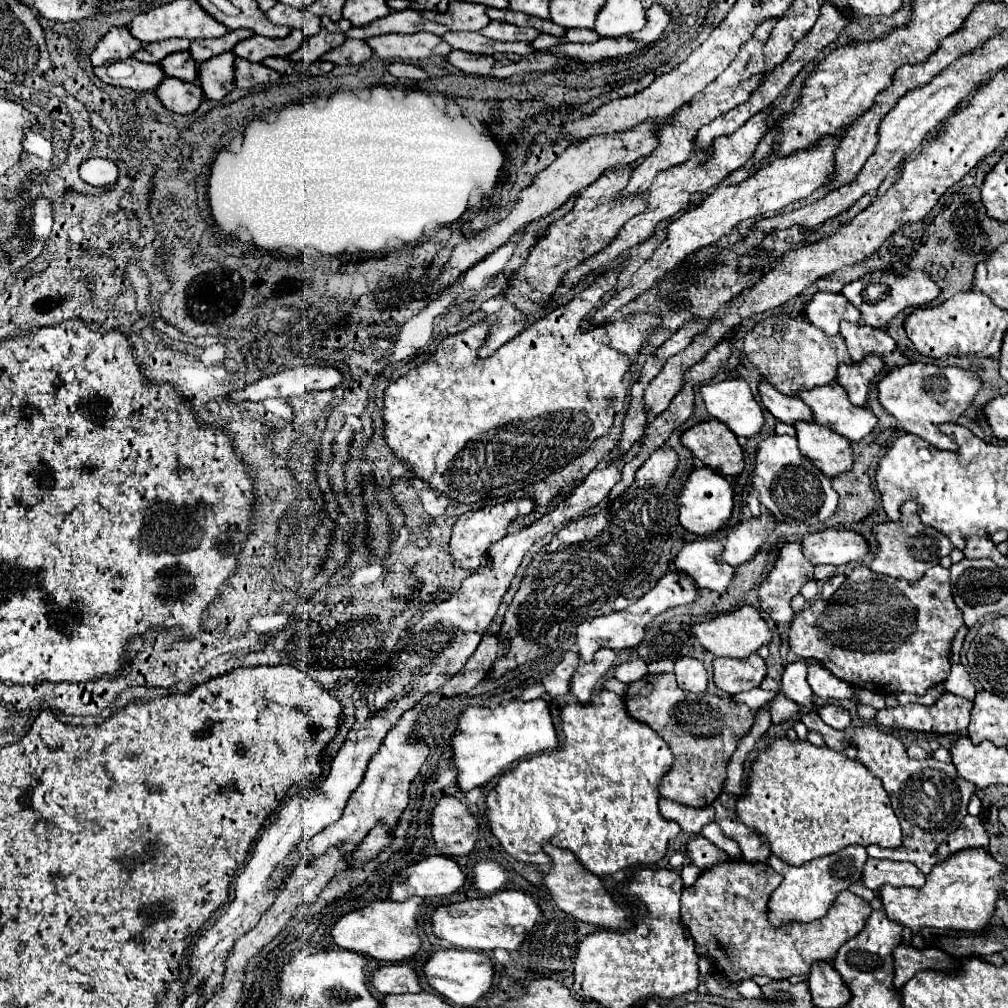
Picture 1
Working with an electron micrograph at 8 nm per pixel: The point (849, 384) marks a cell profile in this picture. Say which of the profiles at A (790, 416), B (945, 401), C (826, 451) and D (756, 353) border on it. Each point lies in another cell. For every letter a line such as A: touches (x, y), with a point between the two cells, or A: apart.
A: apart
B: touches (879, 376)
C: apart
D: touches (838, 366)

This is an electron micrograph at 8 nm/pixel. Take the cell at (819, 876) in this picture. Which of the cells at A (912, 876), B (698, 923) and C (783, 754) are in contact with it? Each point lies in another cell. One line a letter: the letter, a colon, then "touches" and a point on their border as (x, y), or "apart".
A: touches (863, 868)
B: touches (792, 921)
C: touches (816, 857)

